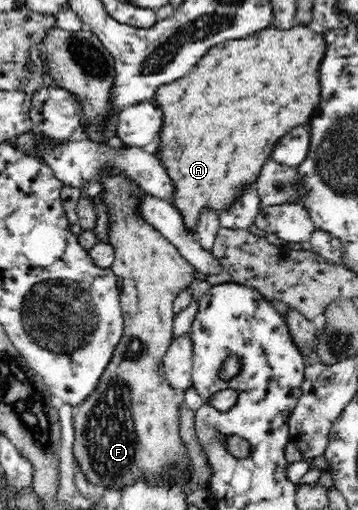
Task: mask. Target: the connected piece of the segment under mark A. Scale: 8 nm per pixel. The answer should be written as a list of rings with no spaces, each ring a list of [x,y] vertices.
[[[299,24],[290,30],[271,26],[248,38],[229,40],[209,49],[187,76],[156,90],[153,102],[163,111],[156,154],[174,186],[170,201],[183,214],[188,230],[195,231],[203,208],[217,213],[229,208],[245,186],[255,184],[275,144],[289,130],[309,123],[315,115],[320,105],[320,66],[327,48],[321,34]]]

